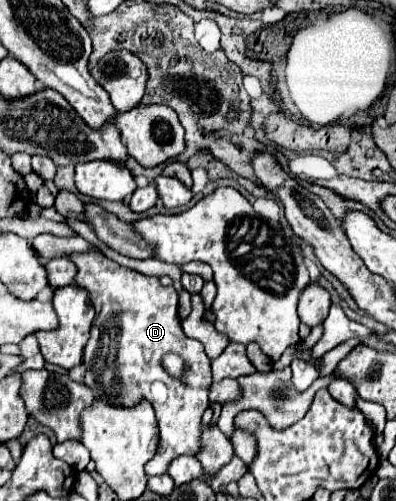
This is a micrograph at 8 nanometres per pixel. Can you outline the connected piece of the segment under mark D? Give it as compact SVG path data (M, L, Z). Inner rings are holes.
M95 249L71 253L69 259L77 267L75 285L89 291L101 327L99 333L91 333L85 347L85 385L109 405L135 407L141 399L153 405L161 441L156 454L145 465L145 471L147 475L163 475L175 457L197 455L201 449L201 415L209 407L207 395L211 385L209 357L199 341L185 337L177 313L177 291L171 285L163 287L157 277L147 277L121 267ZM113 315L115 331L103 329L109 327ZM169 351L185 357L185 383L173 381L161 367L161 357Z

